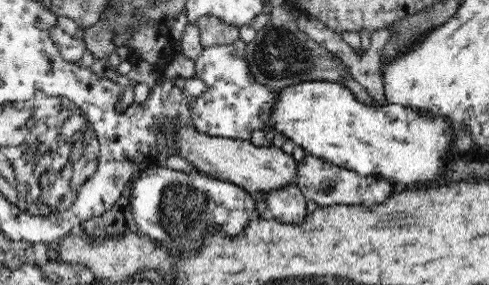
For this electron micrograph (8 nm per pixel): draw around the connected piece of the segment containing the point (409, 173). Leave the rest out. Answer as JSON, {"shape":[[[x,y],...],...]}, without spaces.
{"shape":[[[300,82],[279,89],[278,92],[277,100],[273,101],[271,108],[266,112],[269,138],[279,134],[302,148],[306,154],[312,154],[325,162],[352,170],[361,176],[385,177],[396,189],[417,184],[425,185],[428,181],[435,181],[437,176],[441,176],[441,166],[444,166],[441,156],[450,151],[448,144],[451,144],[453,135],[440,118],[425,118],[418,112],[391,103],[385,108],[361,104],[343,84],[338,82]]]}

